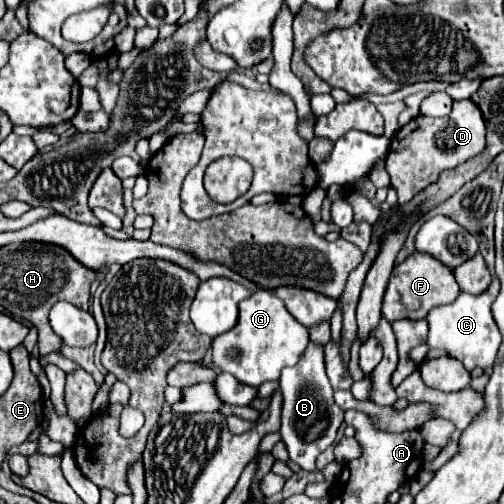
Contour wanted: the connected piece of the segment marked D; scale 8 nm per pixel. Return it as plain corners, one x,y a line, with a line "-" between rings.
472,99
454,101
450,115
440,119
418,115
394,135
386,157
386,171
390,173
390,185
398,191
398,203
400,205
410,203
420,191
436,183
442,171
454,169
466,159
482,153
484,147
486,147
486,123
482,111

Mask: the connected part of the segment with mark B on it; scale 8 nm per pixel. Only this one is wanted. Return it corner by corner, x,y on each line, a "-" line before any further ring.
310,339
300,361
294,367
282,369
280,391
284,397
280,435
288,447
290,461
298,463
306,471
314,471
316,457
334,443
336,431
344,421
344,411
334,401
334,389
324,369
324,347
320,343

